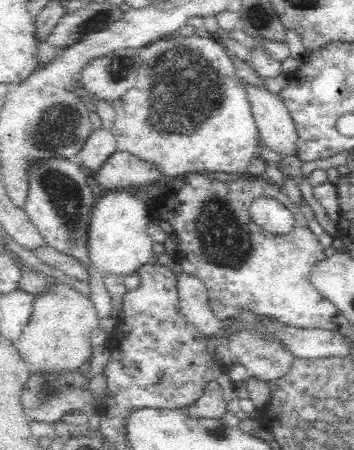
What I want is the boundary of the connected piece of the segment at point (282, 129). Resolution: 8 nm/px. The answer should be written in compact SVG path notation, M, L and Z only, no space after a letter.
M247 86L246 89L263 146L283 157L295 155L299 134L286 106L271 92Z

